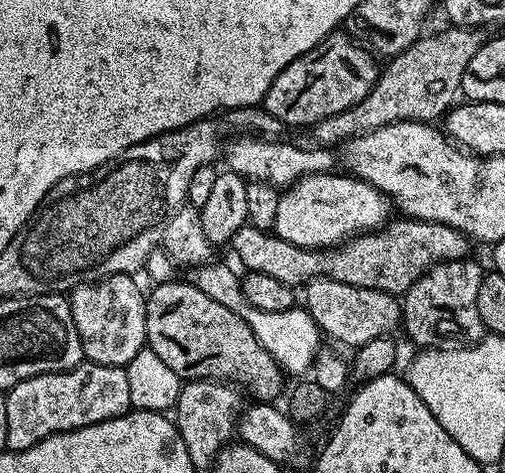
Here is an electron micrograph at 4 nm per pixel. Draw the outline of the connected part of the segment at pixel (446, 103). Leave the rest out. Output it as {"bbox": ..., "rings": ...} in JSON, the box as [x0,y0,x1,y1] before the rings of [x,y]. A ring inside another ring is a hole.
{"bbox":[312,25,484,148],"rings":[[[451,25],[449,29],[442,30],[439,34],[427,33],[418,38],[407,50],[389,59],[381,67],[376,84],[370,89],[368,96],[360,100],[360,104],[317,122],[312,127],[312,134],[322,141],[319,143],[323,147],[334,148],[357,138],[359,134],[384,128],[388,124],[433,123],[441,119],[455,105],[462,89],[464,68],[468,68],[468,60],[476,56],[484,41],[477,29],[467,25]]]}

